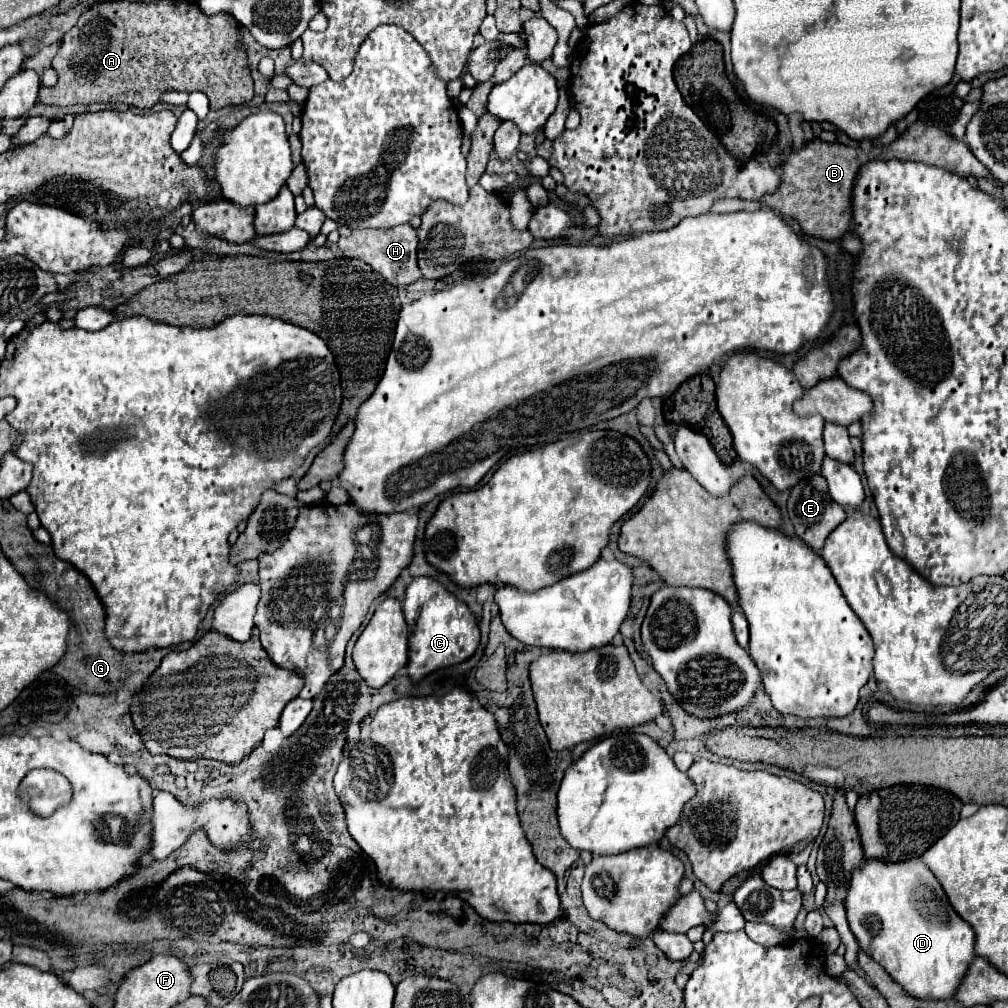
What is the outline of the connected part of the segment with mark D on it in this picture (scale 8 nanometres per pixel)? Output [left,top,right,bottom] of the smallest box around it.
[845,859,975,1001]

